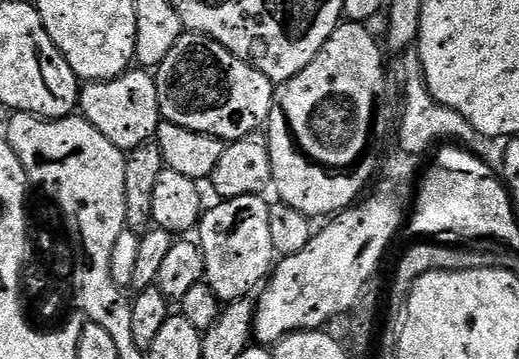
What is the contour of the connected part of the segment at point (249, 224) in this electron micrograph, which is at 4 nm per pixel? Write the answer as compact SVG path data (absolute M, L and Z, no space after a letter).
M250 194L216 201L216 206L199 219L197 241L205 256L205 281L219 298L220 303L246 298L251 289L266 283L277 255L273 248L273 235L269 229L269 212L266 197Z

